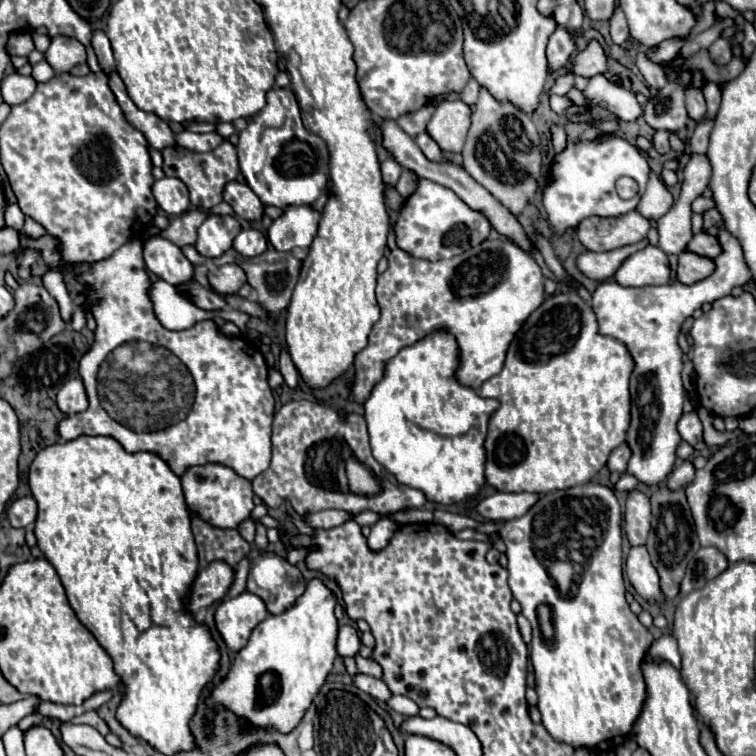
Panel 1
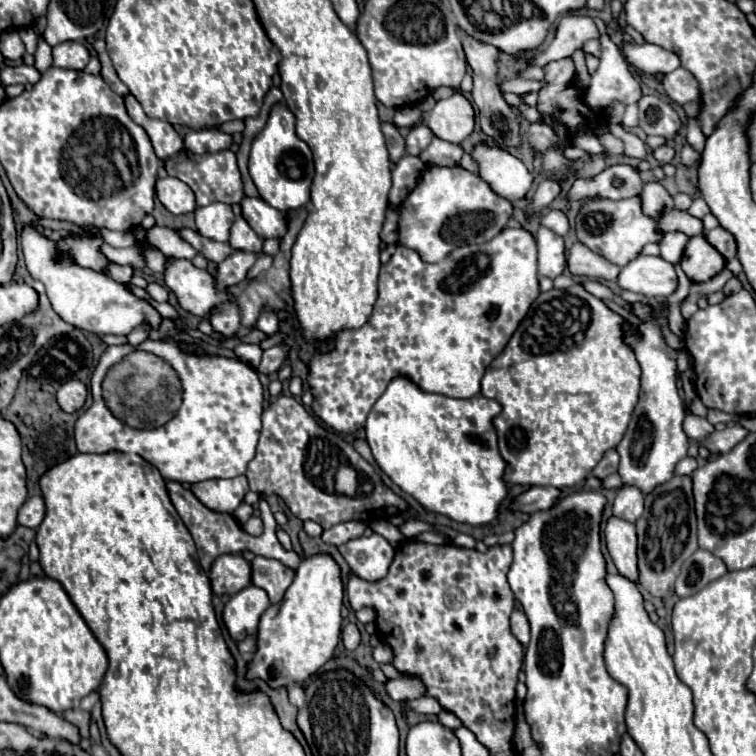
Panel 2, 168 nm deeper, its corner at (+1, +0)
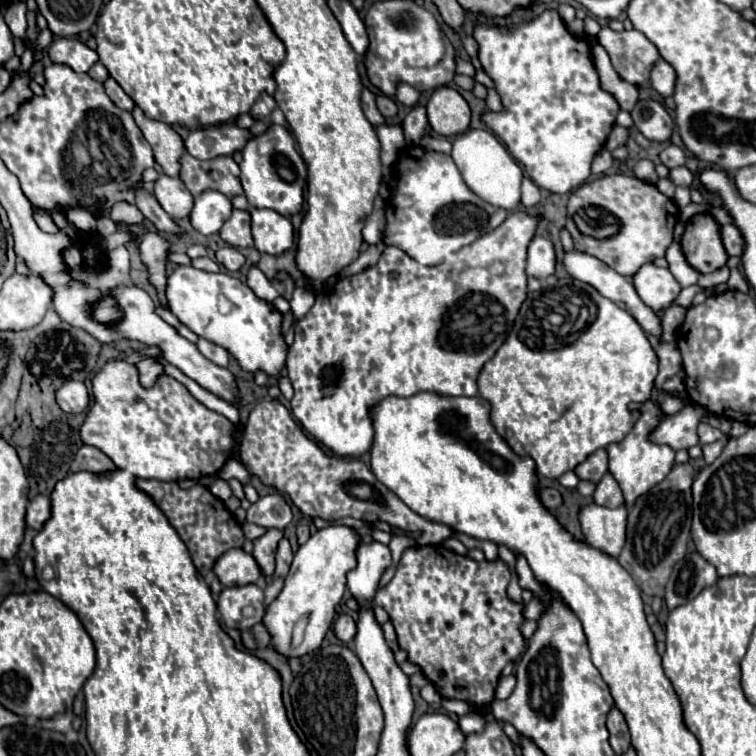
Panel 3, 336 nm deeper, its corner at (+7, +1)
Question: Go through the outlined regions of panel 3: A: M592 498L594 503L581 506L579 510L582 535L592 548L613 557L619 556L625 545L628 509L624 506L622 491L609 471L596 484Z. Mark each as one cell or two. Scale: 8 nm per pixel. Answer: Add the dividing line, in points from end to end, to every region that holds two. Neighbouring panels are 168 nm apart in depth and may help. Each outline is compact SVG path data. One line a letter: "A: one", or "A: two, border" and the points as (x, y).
A: two, border (594, 503), (608, 507), (623, 505)

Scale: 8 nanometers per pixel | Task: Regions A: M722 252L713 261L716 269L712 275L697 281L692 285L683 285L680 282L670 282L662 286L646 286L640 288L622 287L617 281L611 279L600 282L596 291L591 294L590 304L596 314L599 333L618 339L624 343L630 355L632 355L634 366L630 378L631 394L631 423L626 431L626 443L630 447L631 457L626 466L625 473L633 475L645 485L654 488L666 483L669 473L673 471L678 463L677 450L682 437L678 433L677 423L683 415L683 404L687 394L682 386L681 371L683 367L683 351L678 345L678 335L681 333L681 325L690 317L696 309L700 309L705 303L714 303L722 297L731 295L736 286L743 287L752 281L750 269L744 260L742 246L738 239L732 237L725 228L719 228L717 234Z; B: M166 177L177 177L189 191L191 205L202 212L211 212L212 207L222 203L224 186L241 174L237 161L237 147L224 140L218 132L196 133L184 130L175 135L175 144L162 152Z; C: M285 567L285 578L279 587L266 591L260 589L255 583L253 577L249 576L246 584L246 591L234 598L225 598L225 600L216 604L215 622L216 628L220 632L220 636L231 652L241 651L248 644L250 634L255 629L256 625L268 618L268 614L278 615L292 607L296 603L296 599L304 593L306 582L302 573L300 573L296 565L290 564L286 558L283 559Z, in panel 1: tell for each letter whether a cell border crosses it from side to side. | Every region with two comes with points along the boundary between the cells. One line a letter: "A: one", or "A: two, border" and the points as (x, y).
A: one
B: two, border (225, 140), (211, 150), (203, 152), (190, 150), (175, 144)
C: two, border (246, 590), (253, 592), (263, 602), (269, 613)

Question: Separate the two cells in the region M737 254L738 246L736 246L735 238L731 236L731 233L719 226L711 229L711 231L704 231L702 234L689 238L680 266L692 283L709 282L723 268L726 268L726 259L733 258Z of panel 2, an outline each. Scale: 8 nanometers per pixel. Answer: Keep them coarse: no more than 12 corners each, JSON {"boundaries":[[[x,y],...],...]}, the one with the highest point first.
{"boundaries":[[[723,227],[703,232],[708,244],[729,259],[737,256],[735,238]],[[702,233],[689,238],[680,264],[692,283],[726,268]]]}

